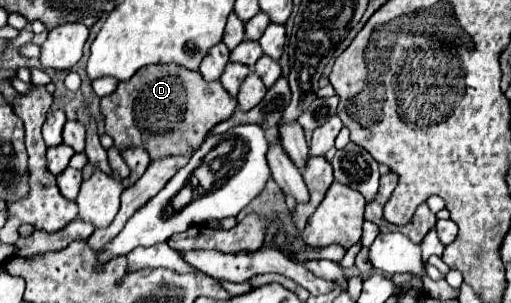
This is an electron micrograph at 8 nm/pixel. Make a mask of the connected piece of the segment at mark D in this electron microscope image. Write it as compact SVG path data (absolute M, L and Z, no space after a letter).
M175 63L141 67L129 81L119 83L111 95L101 97L105 133L113 137L115 147L119 151L145 147L153 161L167 155L193 153L211 129L229 119L235 109L235 97L231 97L219 81L207 83L201 73Z

